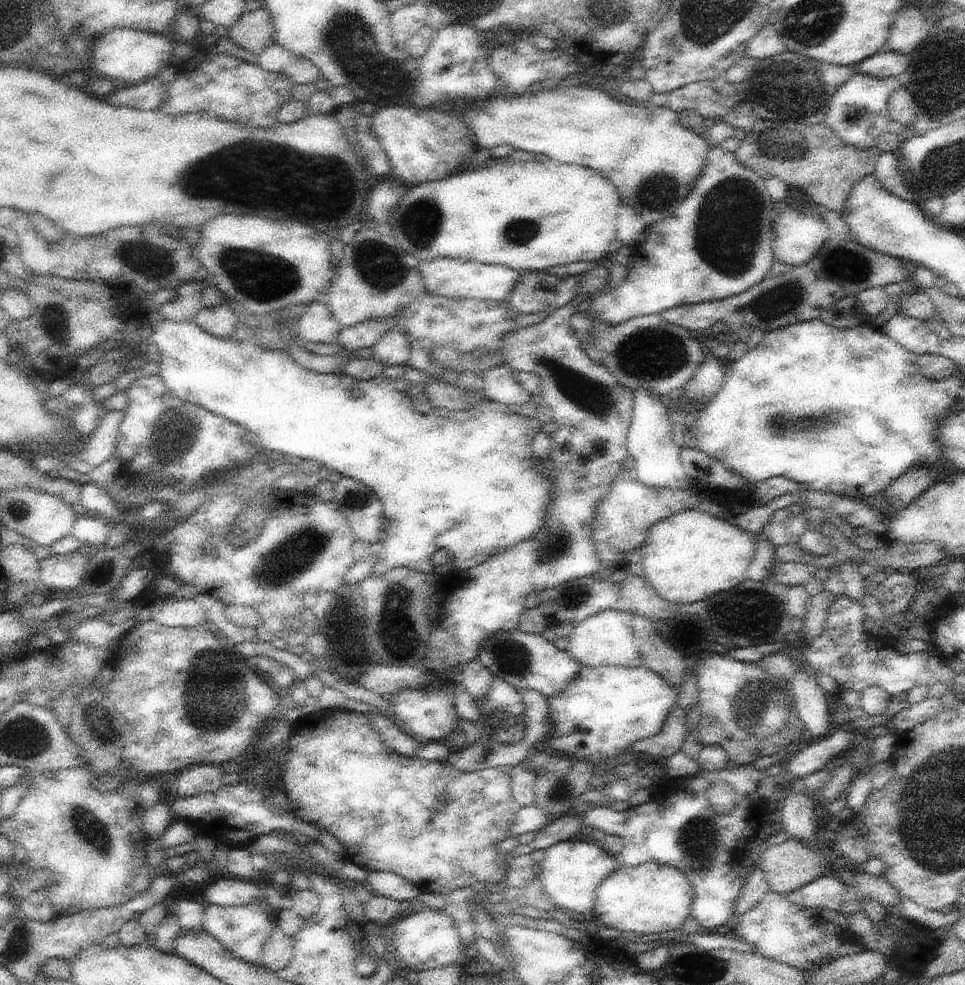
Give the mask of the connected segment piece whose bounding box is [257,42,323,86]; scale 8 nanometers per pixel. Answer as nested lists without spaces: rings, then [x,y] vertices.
[[[275,42],[259,54],[257,64],[267,72],[277,72],[287,76],[289,80],[295,82],[295,86],[313,84],[317,78],[323,76],[311,60],[307,60],[305,56],[295,56],[293,52],[287,52],[287,48]]]

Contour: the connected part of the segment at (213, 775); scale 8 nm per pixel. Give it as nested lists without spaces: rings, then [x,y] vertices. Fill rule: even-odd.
[[[199,764],[183,770],[183,774],[177,780],[177,794],[183,796],[197,796],[197,794],[217,794],[225,784],[223,784],[223,772],[219,766],[211,764]]]

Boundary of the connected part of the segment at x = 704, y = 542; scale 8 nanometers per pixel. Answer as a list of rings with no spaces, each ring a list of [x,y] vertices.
[[[685,510],[655,524],[643,550],[643,576],[653,590],[667,602],[697,602],[723,592],[747,576],[749,564],[757,552],[755,534],[729,524],[717,516],[699,510]]]

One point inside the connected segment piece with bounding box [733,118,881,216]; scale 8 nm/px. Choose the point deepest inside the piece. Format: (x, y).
(813, 160)

